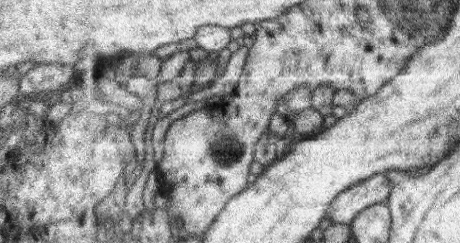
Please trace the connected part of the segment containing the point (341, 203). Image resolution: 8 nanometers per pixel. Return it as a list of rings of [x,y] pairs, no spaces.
[[[385,173],[358,183],[337,197],[333,209],[329,211],[329,224],[353,225],[364,210],[377,203],[388,202],[393,189],[393,179]]]

